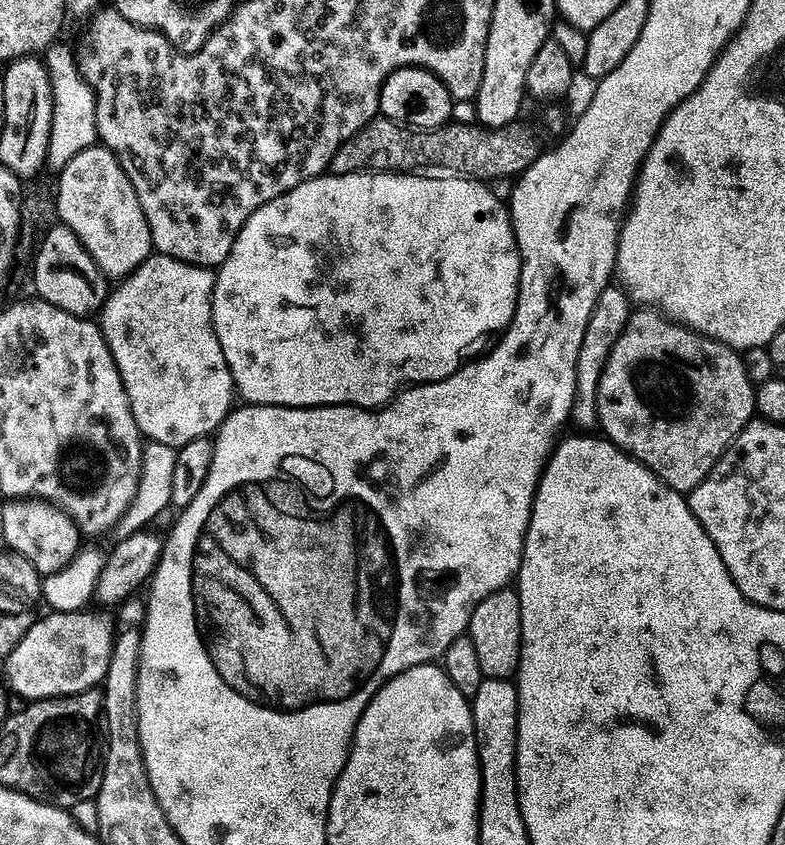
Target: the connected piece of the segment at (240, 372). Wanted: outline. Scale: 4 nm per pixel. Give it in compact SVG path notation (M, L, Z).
M406 174L386 175L347 175L341 176L315 176L312 180L302 182L294 186L283 196L274 198L266 202L242 226L242 230L234 238L234 246L230 246L230 254L215 269L216 281L212 287L212 325L216 331L218 342L222 346L222 354L226 358L226 366L232 375L232 382L235 391L241 401L248 404L280 404L283 408L315 408L325 404L354 404L358 408L371 408L373 410L387 405L405 386L419 386L431 384L433 380L445 380L453 372L461 367L460 351L468 348L479 336L484 336L487 332L499 333L507 328L512 321L512 315L516 309L516 299L520 293L520 252L516 249L516 231L512 229L512 218L507 207L500 205L500 200L491 192L487 183L476 178L469 178L464 174L434 174L430 178L415 180Z

